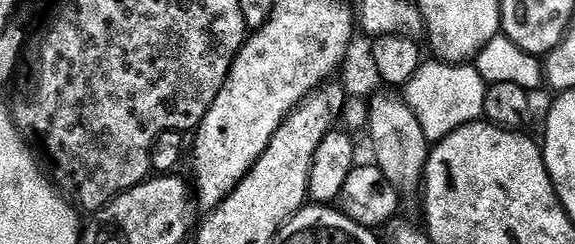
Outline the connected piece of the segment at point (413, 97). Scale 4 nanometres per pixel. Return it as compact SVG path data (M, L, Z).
M422 62L419 65L414 76L404 85L404 99L407 106L416 114L417 127L424 130L427 141L437 142L448 134L457 132L460 126L483 119L488 84L469 63L433 63Z

